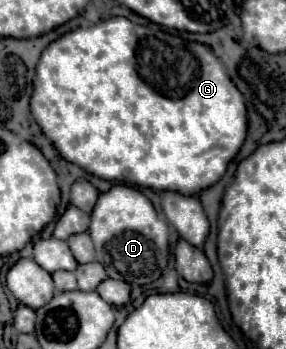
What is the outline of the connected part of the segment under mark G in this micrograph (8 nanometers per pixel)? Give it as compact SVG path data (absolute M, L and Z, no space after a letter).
M108 18L102 20L90 28L76 28L56 42L52 42L44 52L42 58L36 66L36 78L34 78L34 92L30 100L32 114L42 128L44 136L56 146L60 156L76 166L82 166L86 172L102 178L102 180L116 180L132 186L144 186L152 190L174 190L186 196L198 194L200 190L206 190L214 186L222 174L226 172L228 162L240 152L244 140L246 140L246 108L244 108L244 98L240 90L230 82L222 62L214 56L214 52L198 42L186 42L178 36L164 34L162 30L152 30L148 26L132 24L126 18Z

